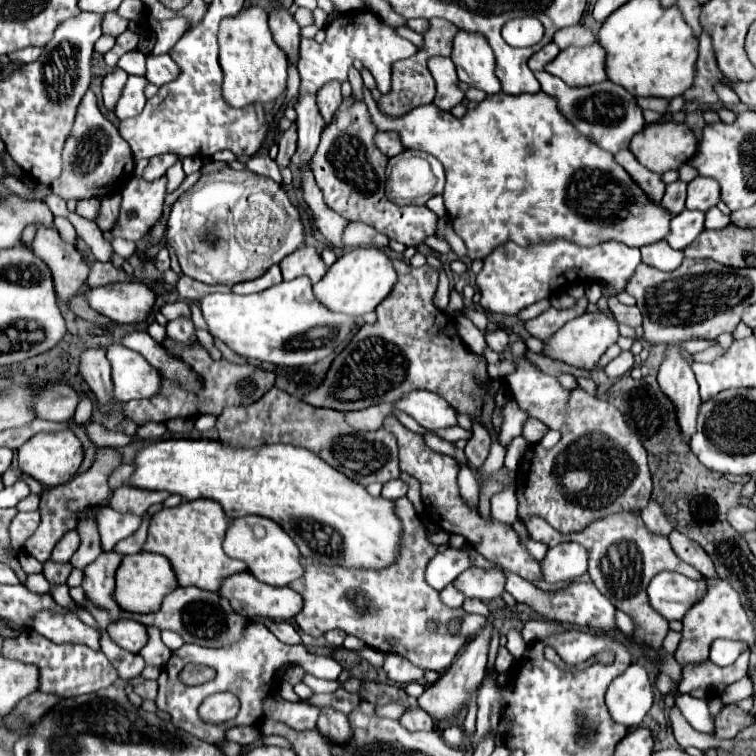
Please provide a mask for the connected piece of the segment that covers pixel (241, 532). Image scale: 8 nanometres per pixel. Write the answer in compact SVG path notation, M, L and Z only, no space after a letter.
M243 516L235 518L229 528L227 536L223 540L223 550L227 556L237 558L247 564L247 570L261 582L269 586L287 586L289 582L301 578L303 566L299 564L299 550L295 542L277 526L277 522L261 516Z

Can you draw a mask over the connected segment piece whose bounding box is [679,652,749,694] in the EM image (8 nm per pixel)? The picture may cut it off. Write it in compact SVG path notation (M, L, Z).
M749 652L741 654L739 660L729 668L720 668L711 660L689 664L683 668L683 680L679 684L679 690L691 692L695 688L703 688L705 692L711 690L713 694L719 694L729 684L741 680L747 674L747 666L749 666Z

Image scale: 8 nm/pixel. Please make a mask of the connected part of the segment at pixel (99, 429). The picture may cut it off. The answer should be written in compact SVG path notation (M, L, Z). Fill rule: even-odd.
M87 422L87 424L85 424L85 432L87 432L87 438L89 438L95 446L123 447L132 442L131 437L126 436L122 432L107 430L105 426L101 426L101 424L97 424L97 422Z

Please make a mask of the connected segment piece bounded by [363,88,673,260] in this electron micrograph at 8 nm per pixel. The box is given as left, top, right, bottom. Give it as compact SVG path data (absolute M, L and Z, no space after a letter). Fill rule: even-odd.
M367 88L363 100L379 130L397 130L405 148L425 150L441 160L447 172L445 208L451 222L455 222L455 234L467 244L471 260L485 258L509 240L521 246L535 246L537 242L551 242L553 238L565 238L579 246L597 246L597 242L617 240L641 248L669 234L673 216L647 200L643 190L613 160L613 154L601 150L595 142L583 138L583 134L577 134L577 130L561 118L557 100L545 92L523 92L517 96L505 92L491 94L463 118L439 110L435 104L419 106L401 118L387 118Z

